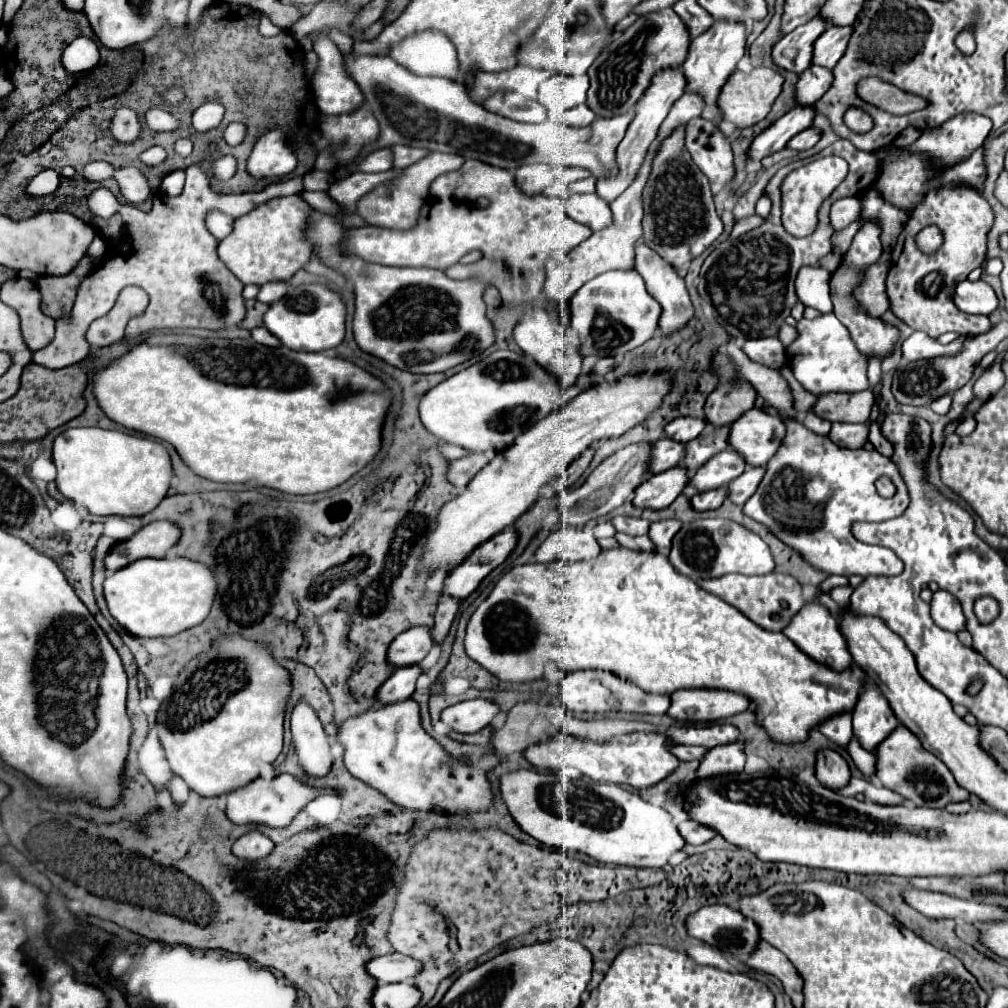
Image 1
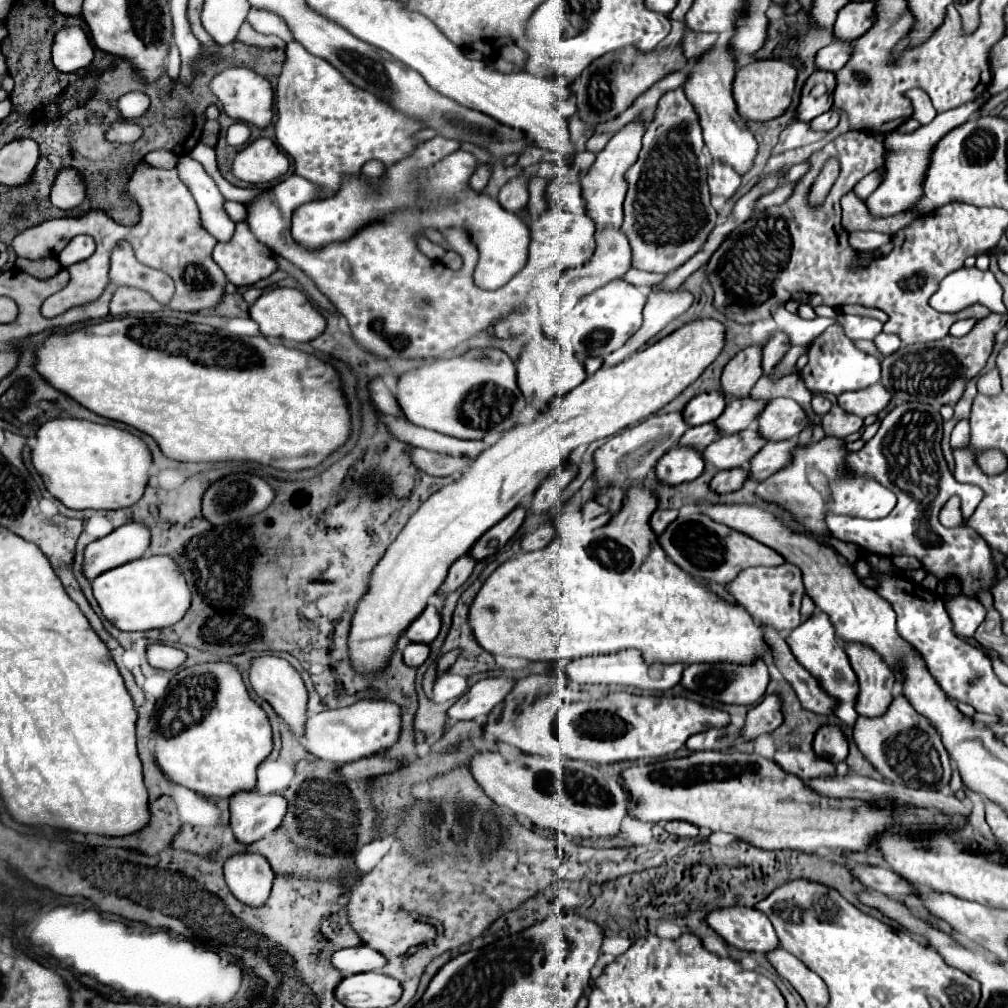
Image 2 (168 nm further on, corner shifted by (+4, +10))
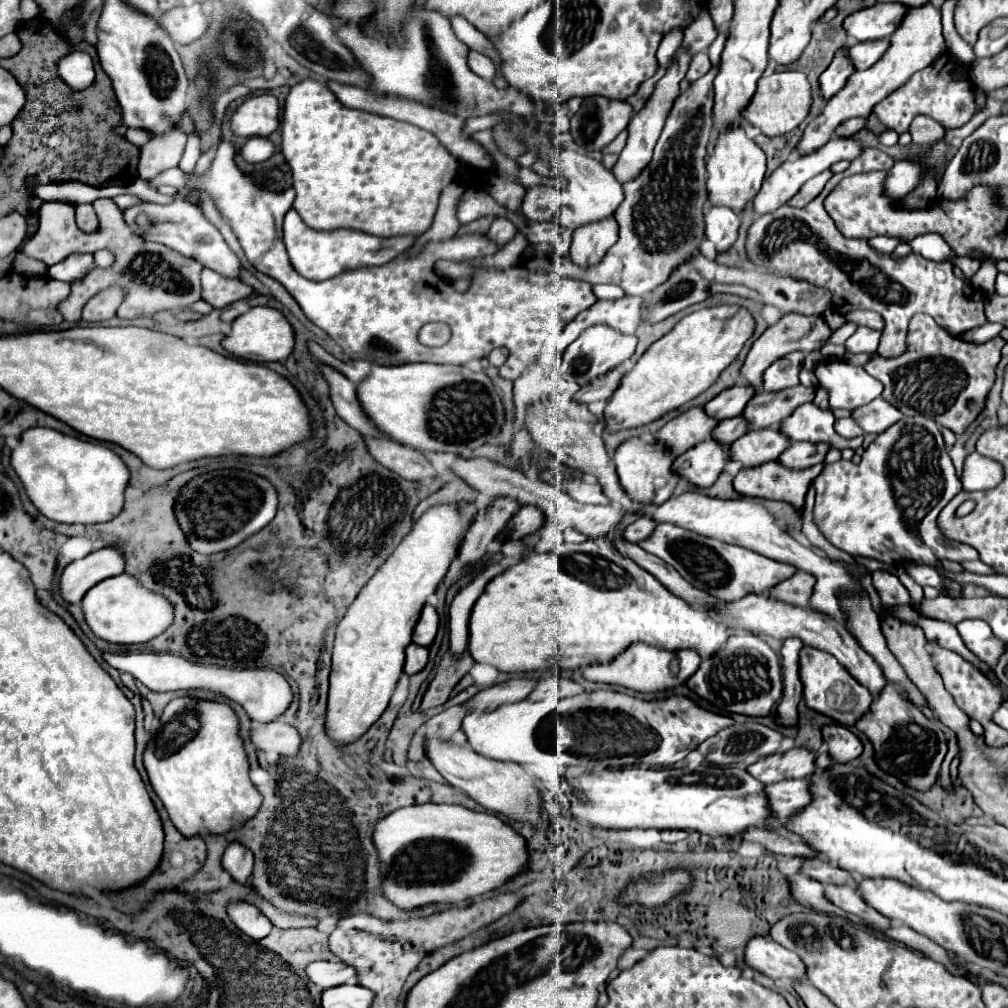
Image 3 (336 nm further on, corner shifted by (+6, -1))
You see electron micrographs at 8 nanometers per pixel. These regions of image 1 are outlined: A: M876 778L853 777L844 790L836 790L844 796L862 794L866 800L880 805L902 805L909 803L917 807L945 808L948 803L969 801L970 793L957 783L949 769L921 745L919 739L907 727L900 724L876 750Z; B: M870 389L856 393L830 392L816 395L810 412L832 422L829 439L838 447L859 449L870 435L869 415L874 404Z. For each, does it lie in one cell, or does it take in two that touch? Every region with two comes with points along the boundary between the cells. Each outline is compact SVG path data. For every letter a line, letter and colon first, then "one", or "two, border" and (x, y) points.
A: two, border (874, 780), (894, 790), (907, 802)
B: two, border (832, 422), (850, 422), (867, 422)

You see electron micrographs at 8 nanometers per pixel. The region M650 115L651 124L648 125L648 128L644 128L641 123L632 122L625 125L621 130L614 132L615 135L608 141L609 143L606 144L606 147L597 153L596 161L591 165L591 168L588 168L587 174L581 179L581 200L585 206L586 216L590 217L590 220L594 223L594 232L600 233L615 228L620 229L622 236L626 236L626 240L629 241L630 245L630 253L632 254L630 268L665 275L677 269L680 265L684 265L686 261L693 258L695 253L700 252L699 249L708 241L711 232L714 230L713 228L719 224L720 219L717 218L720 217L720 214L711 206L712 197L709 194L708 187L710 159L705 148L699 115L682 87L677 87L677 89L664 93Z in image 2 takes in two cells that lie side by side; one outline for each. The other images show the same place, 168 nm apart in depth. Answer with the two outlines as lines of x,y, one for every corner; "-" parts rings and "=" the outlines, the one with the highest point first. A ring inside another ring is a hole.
677,87
677,89
669,90
664,93
659,99
655,110
651,111
650,115
651,124
648,125
645,134
643,134
642,147
638,153
637,160
635,160
633,165
630,165
629,169
626,169
624,176
627,188
623,205
624,221
621,225
620,232
622,233
622,236
626,236
626,240
629,241
630,253
632,254
632,257
630,257
630,268
632,267
633,269
641,269
641,271
649,271
649,273
663,273
663,275
665,275
669,274
669,272
674,269
677,269
680,265
684,265
686,261
693,258
695,253
700,252
699,249
708,241
711,232
714,230
713,228
719,224
720,219
717,218
720,217
720,214
718,214
714,207
711,206
712,197
709,194
708,187
710,159
705,148
699,115
696,113
695,106
689,101
687,94
685,94
682,87
=
628,123
599,151
596,161
588,168
587,174
581,179
581,200
585,206
585,214
594,223
594,232
620,229
624,221
624,199
626,196
626,169
637,160
642,147
642,137
646,128
641,123

